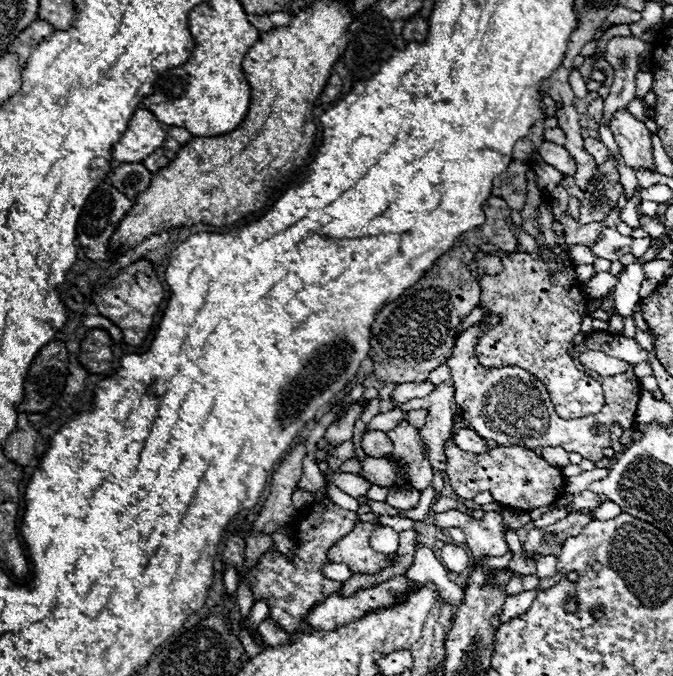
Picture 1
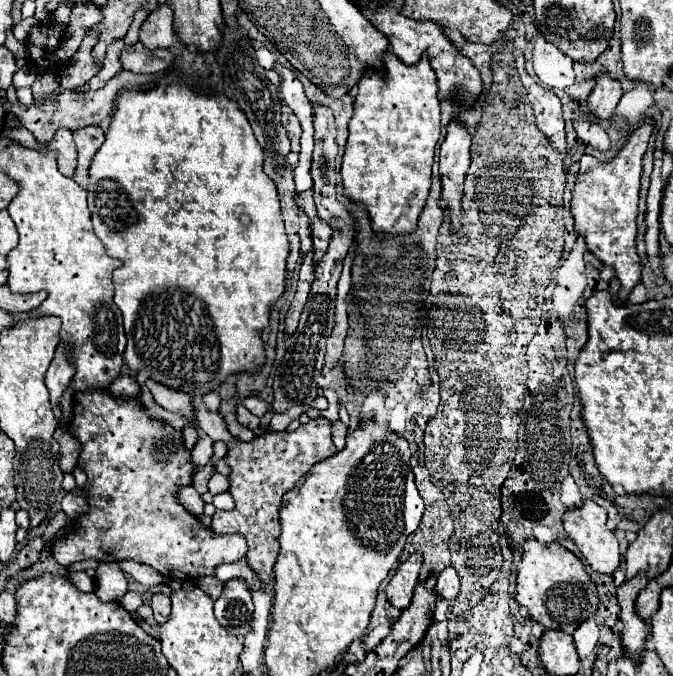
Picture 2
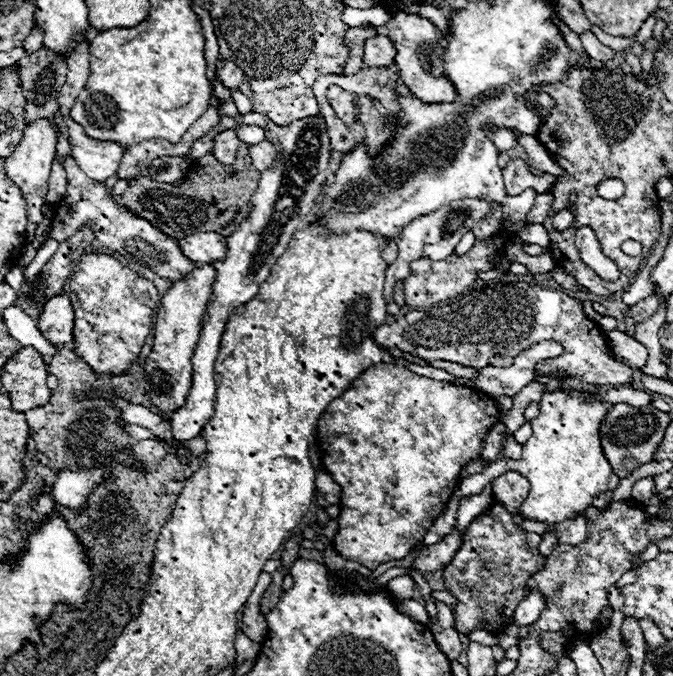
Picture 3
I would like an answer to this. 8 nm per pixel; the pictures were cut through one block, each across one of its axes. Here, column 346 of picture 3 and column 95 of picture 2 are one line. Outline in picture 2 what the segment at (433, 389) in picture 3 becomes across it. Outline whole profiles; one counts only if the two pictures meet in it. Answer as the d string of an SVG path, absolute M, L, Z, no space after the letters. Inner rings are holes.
M100 390L76 392L74 418L68 426L68 432L82 446L78 466L82 470L86 468L88 476L86 484L82 486L82 492L86 492L88 500L88 512L78 516L72 522L72 530L52 544L52 556L58 560L58 564L72 566L74 562L82 562L88 558L94 558L98 562L136 560L140 564L156 568L160 574L168 578L200 578L214 576L216 566L232 564L246 556L248 544L244 536L216 536L216 532L212 532L210 526L202 524L178 502L180 488L192 484L192 454L188 448L184 448L182 430L174 430L170 424L146 416L142 392L130 398L116 398L110 392Z

